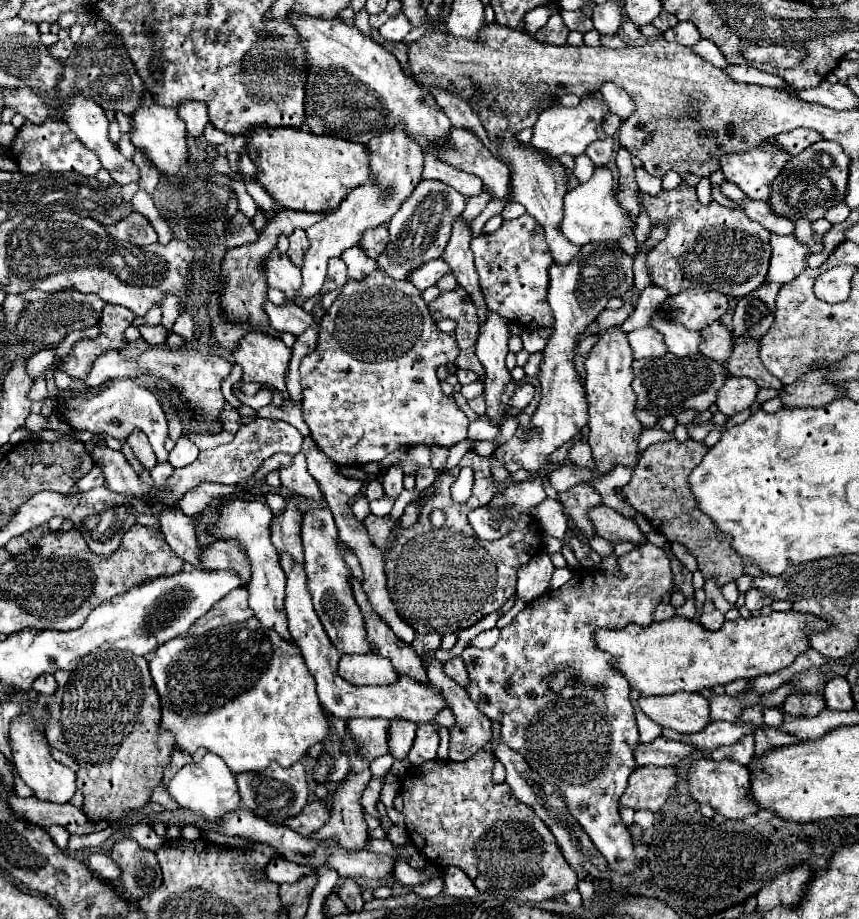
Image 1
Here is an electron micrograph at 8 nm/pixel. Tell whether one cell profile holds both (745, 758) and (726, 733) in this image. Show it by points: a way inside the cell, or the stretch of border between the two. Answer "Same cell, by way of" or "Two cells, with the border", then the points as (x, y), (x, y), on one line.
Two cells, with the border (709, 752), (724, 745), (734, 744), (737, 740), (742, 739), (743, 736), (754, 733)

